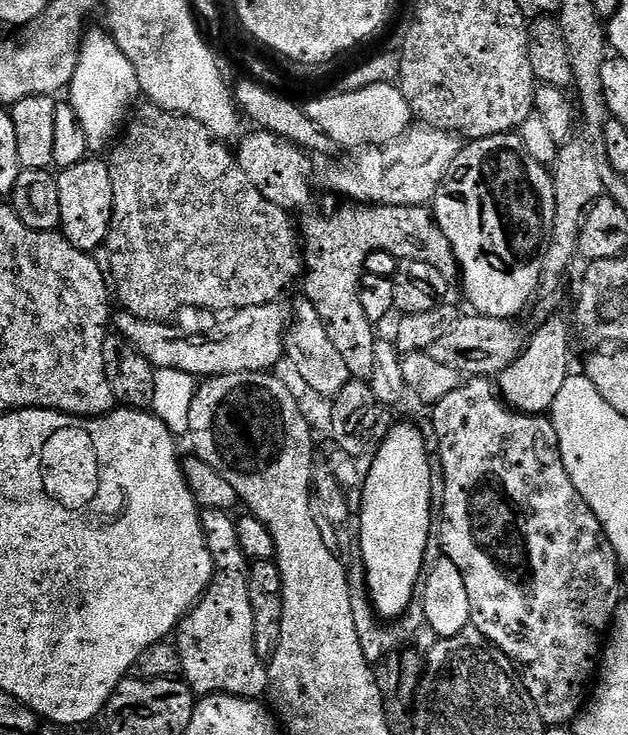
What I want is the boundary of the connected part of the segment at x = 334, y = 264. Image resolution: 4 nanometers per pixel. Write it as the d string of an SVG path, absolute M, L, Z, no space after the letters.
M345 203L345 208L329 216L308 216L302 224L303 295L318 310L334 350L342 354L352 379L369 381L374 374L374 352L377 329L366 318L362 302L358 302L360 277L364 275L366 258L374 251L386 251L397 258L424 262L438 270L447 282L460 280L460 263L450 246L450 238L442 234L431 207L386 206L385 204Z

